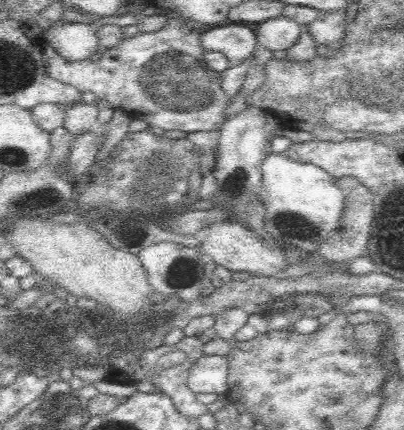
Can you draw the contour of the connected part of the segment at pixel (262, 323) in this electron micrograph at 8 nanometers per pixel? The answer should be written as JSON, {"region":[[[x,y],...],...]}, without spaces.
{"region":[[[319,293],[282,295],[259,304],[233,339],[236,342],[249,341],[273,329],[290,329],[302,317],[318,318],[333,307],[329,299]]]}

